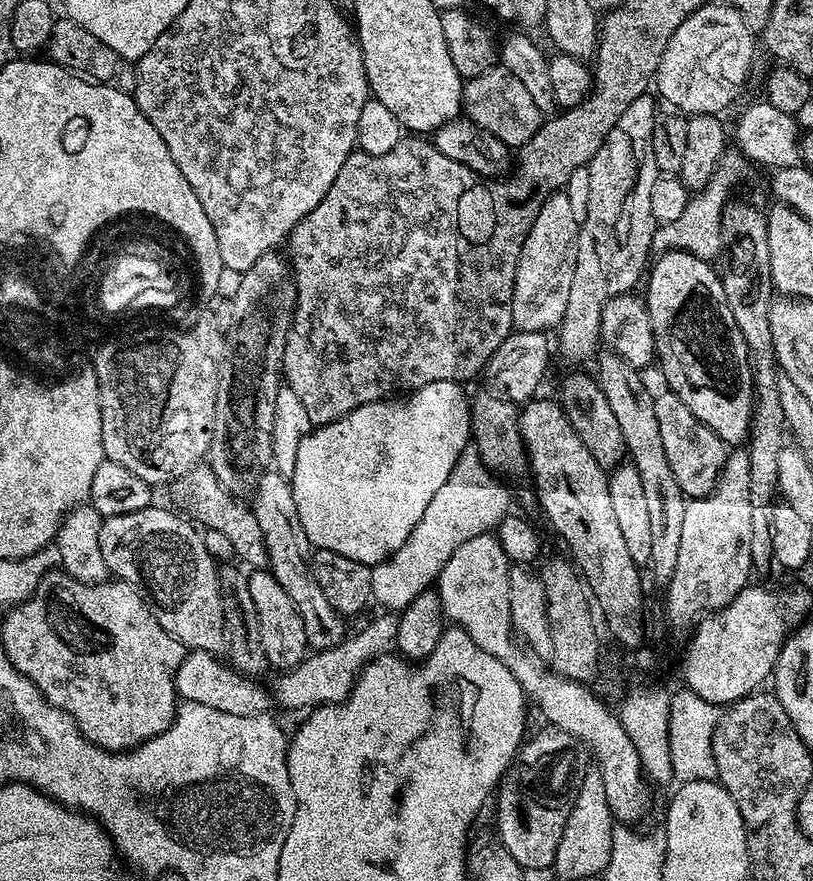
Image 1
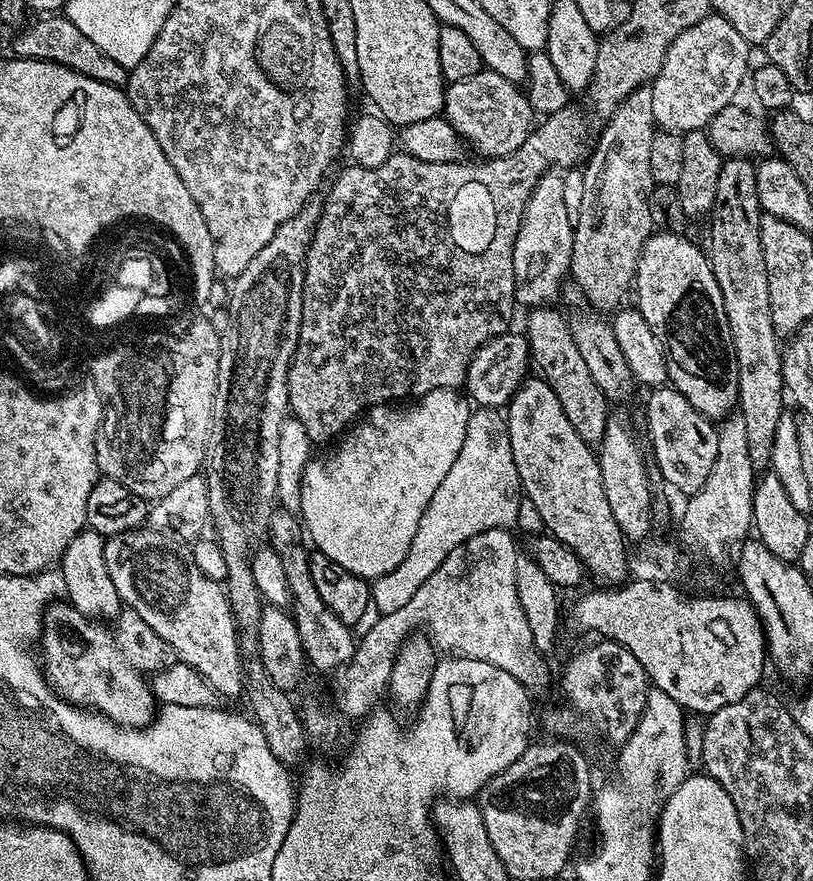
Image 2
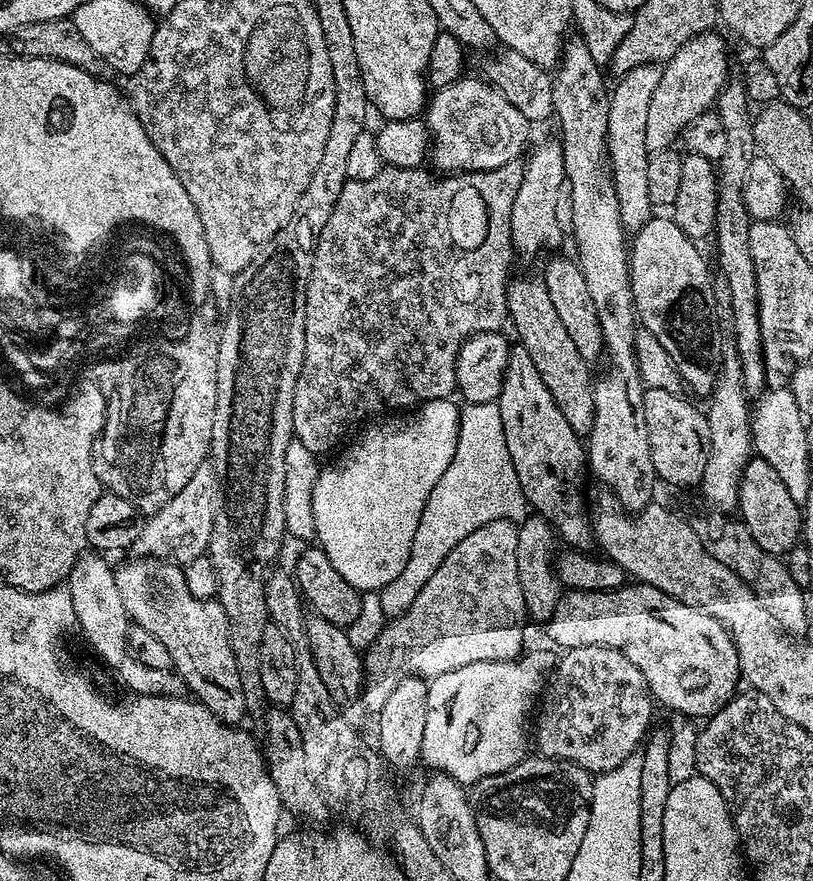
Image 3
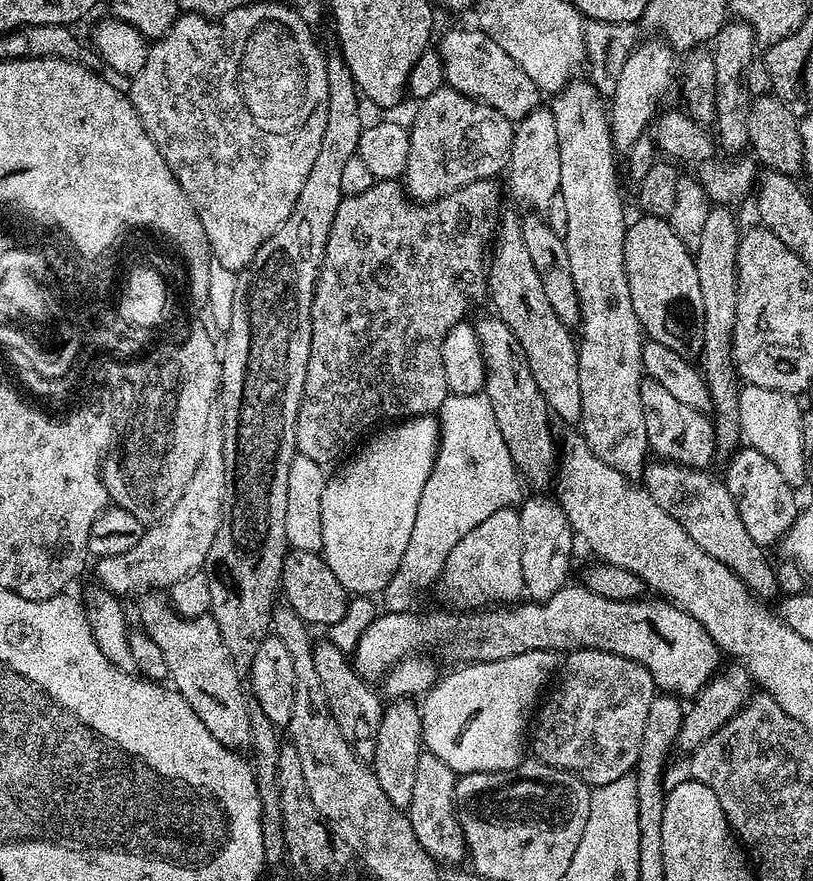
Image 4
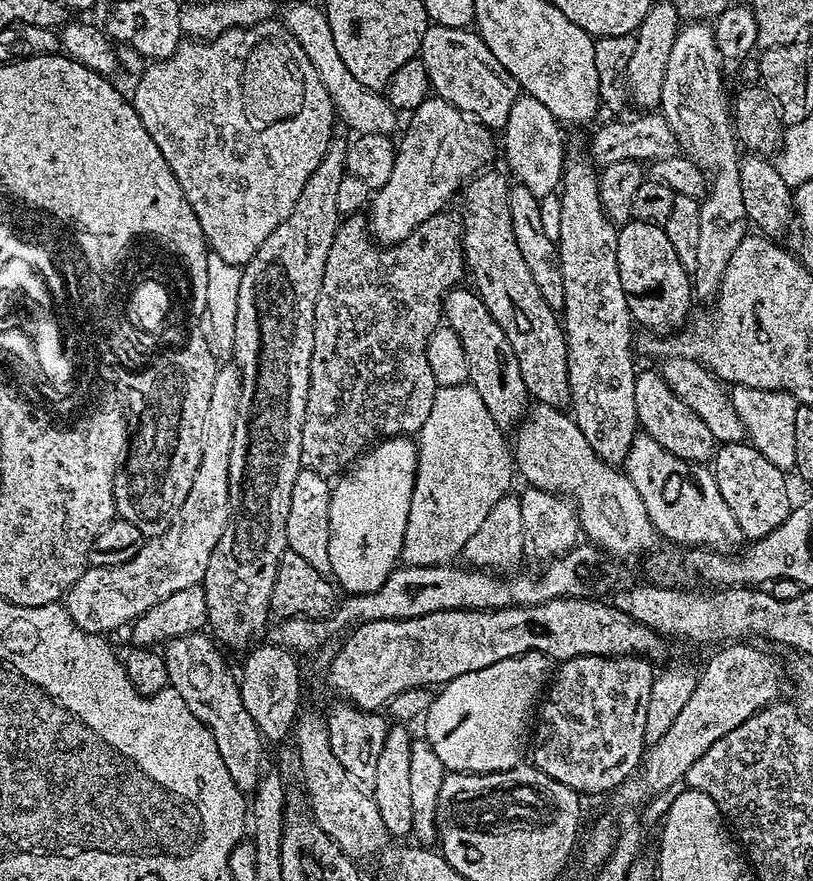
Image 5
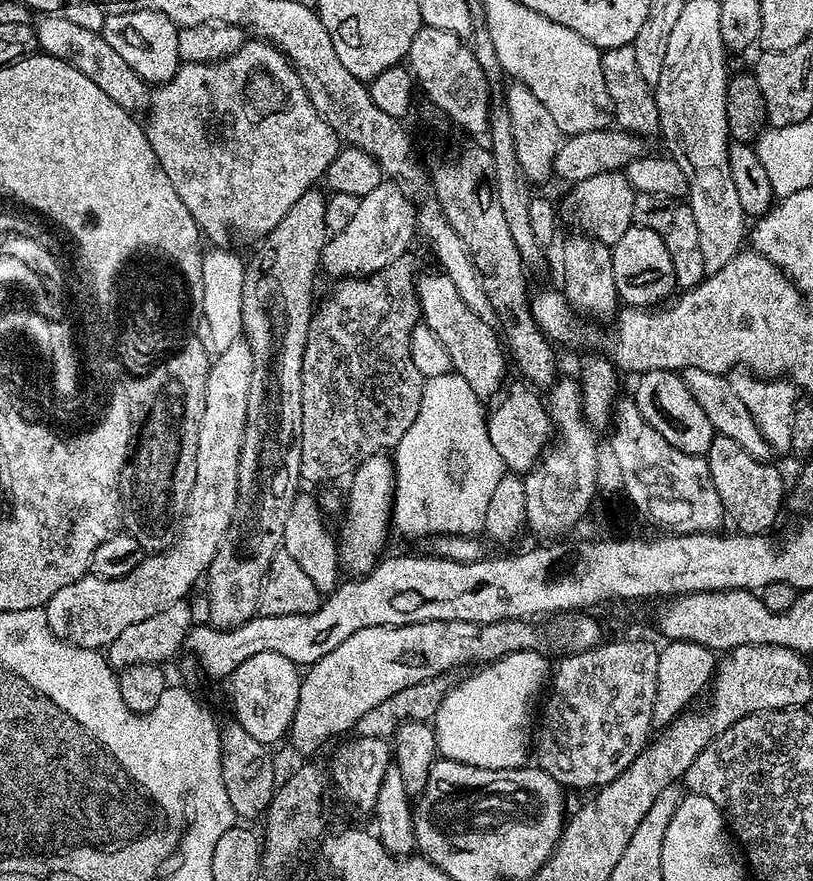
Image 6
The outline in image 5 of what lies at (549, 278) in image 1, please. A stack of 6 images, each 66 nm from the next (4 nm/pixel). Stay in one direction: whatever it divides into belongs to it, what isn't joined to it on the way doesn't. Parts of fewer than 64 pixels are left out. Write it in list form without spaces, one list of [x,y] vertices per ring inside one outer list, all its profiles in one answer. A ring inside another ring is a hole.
[[[521,94],[512,105],[509,120],[502,129],[502,156],[504,152],[508,159],[507,171],[513,177],[516,175],[515,179],[535,196],[545,196],[561,187],[566,159],[563,130],[565,131],[561,121],[557,120],[554,114],[550,114],[550,110],[546,110],[546,106],[538,102],[538,98]]]

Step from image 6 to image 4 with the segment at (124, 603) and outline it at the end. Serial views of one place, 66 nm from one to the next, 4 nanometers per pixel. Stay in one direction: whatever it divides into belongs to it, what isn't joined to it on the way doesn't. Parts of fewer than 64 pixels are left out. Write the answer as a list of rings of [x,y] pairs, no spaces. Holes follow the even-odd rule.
[[[210,442],[204,447],[202,462],[194,470],[194,478],[182,490],[182,498],[174,502],[174,510],[157,524],[145,527],[138,546],[130,546],[126,554],[101,556],[95,561],[99,587],[117,598],[135,597],[151,590],[168,590],[172,585],[186,579],[192,572],[205,567],[210,546],[218,526],[224,521],[226,498],[226,470],[224,469],[224,445]]]

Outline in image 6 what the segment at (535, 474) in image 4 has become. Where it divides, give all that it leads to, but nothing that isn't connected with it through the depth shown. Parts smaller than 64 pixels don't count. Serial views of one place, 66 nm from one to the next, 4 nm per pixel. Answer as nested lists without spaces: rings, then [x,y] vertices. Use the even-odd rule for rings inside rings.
[[[439,271],[436,272],[430,273],[429,276],[419,277],[418,280],[422,322],[436,335],[438,342],[446,346],[456,375],[470,382],[470,390],[474,390],[476,396],[487,398],[491,392],[499,390],[508,364],[510,368],[505,345],[497,329],[495,327],[492,329],[485,317],[474,314],[474,310],[470,310],[470,306],[462,302],[462,294],[458,294],[458,286],[454,286],[454,282],[450,282],[448,276]]]

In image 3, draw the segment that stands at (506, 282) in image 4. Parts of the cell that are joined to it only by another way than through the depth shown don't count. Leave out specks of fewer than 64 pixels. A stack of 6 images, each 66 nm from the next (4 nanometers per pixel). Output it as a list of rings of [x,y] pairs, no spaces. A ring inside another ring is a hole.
[[[513,279],[508,286],[508,314],[510,324],[516,327],[520,335],[519,347],[530,354],[534,370],[538,370],[542,382],[546,382],[546,390],[550,390],[558,410],[562,410],[562,418],[570,422],[570,430],[574,430],[577,436],[587,437],[594,422],[594,376],[588,373],[589,361],[578,354],[578,346],[574,346],[566,326],[562,326],[558,319],[554,302],[550,302],[550,294],[546,294],[543,282],[539,279]]]

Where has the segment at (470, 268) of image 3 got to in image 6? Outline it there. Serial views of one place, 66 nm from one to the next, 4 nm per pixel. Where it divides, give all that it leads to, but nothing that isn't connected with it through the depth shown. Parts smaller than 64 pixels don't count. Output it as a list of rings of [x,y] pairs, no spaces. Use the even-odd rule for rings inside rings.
[[[401,258],[388,268],[378,270],[373,276],[344,278],[324,301],[319,301],[315,309],[312,324],[308,327],[308,341],[304,347],[304,365],[302,366],[302,426],[300,427],[300,475],[305,481],[313,480],[316,484],[324,484],[327,480],[340,480],[351,477],[356,467],[366,462],[371,456],[379,456],[395,449],[397,442],[410,430],[410,422],[418,418],[418,410],[422,406],[422,394],[426,377],[414,366],[414,358],[410,354],[412,332],[421,323],[418,284],[412,280],[412,272],[408,269],[407,259]]]

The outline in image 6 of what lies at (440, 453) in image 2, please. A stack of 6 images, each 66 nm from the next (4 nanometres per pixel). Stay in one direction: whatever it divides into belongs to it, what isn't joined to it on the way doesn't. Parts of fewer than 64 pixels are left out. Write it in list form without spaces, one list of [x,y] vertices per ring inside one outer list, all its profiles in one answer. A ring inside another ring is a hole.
[[[381,454],[379,456],[371,456],[366,462],[362,462],[356,467],[355,472],[353,472],[350,477],[350,483],[352,483],[352,485],[350,485],[348,488],[348,509],[346,509],[344,512],[344,525],[342,525],[340,528],[340,534],[338,532],[338,551],[340,553],[340,563],[341,565],[343,565],[345,569],[347,569],[347,571],[348,571],[348,568],[350,571],[352,571],[349,573],[363,574],[365,572],[371,572],[372,569],[376,567],[381,557],[385,555],[384,543],[386,543],[388,540],[388,528],[390,532],[390,525],[393,523],[392,503],[394,501],[394,493],[396,491],[396,470],[395,470],[393,461],[389,459],[387,455],[384,455],[384,454]]]

